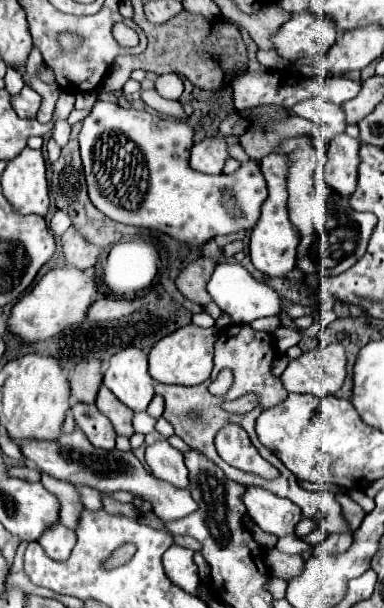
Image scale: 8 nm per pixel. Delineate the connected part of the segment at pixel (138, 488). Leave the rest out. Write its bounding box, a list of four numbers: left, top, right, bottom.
[21,430,197,522]

